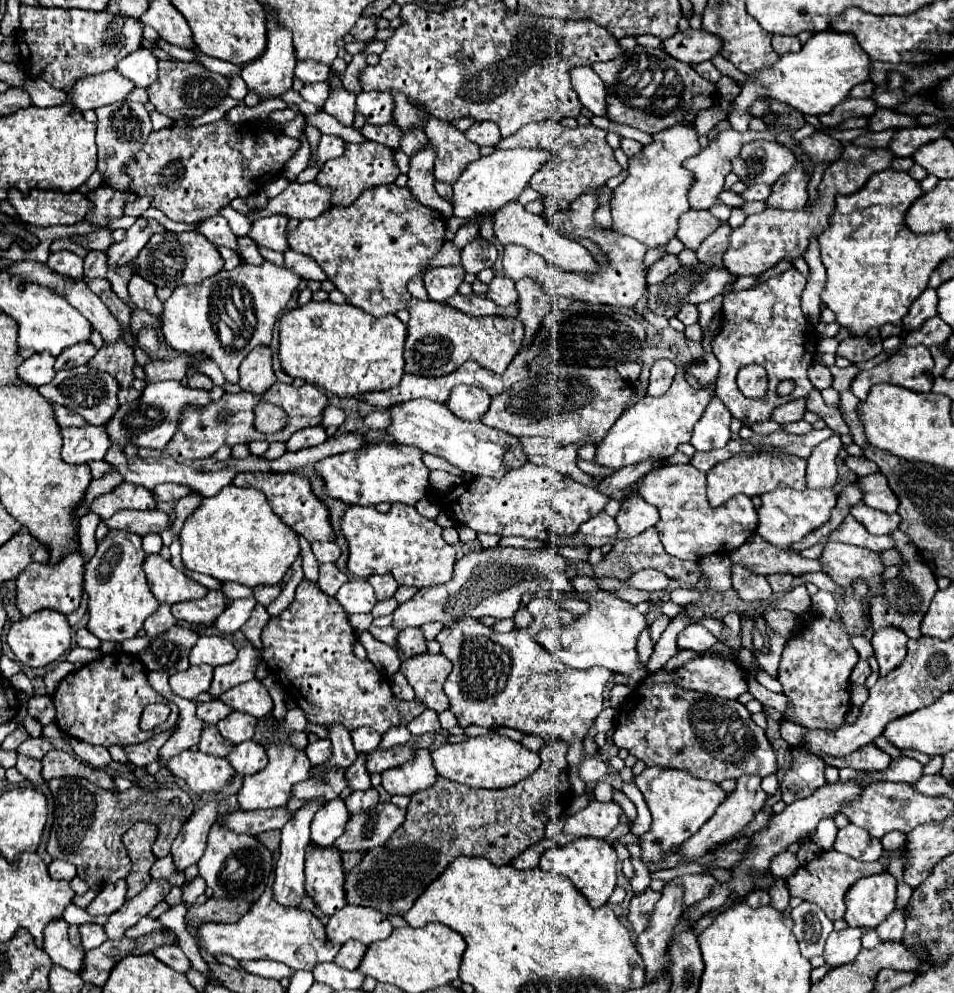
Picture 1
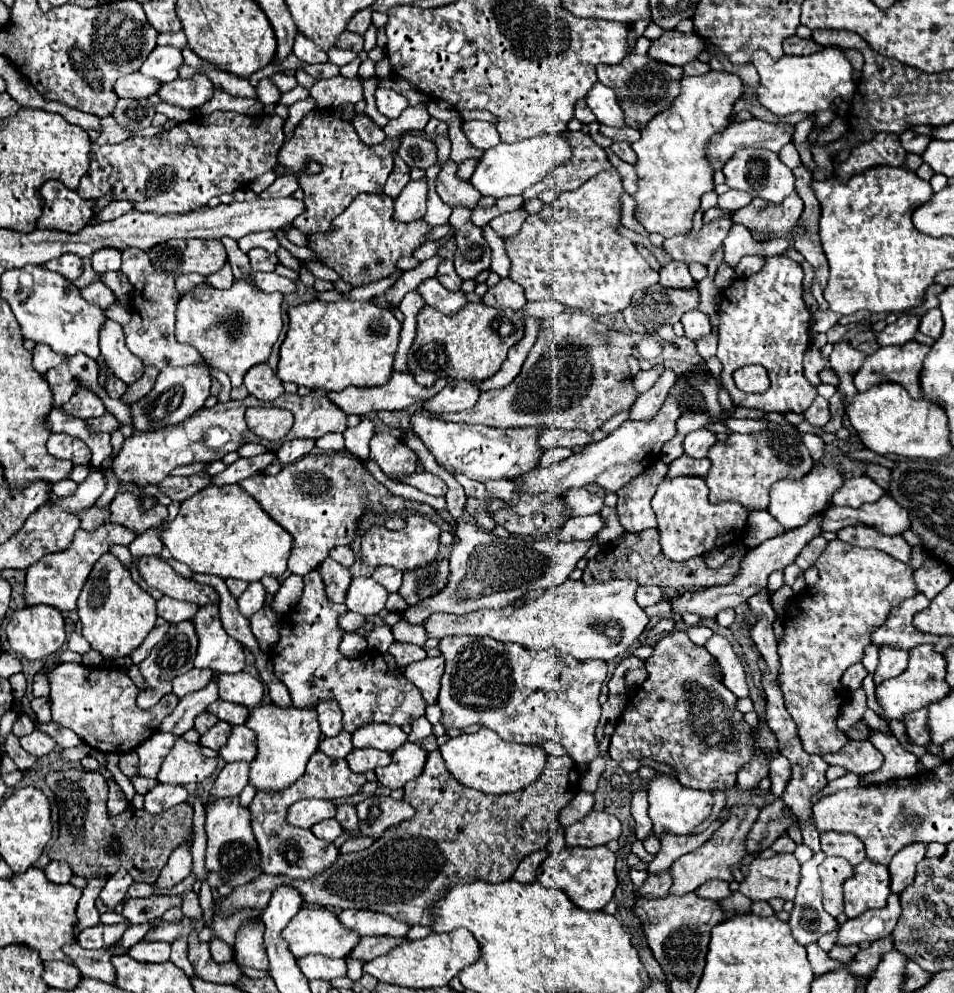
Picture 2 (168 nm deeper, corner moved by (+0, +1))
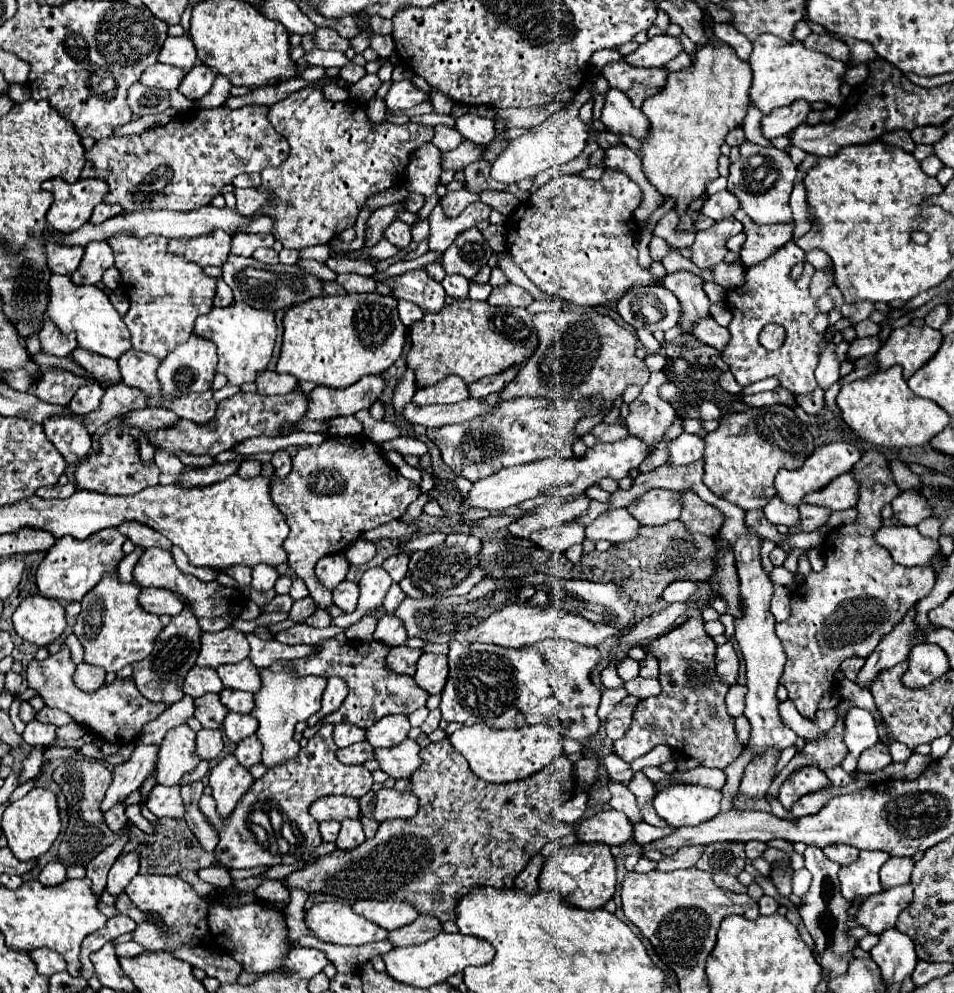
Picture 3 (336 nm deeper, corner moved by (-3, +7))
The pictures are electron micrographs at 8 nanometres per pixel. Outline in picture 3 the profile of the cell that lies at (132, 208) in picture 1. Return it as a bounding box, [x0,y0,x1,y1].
[89,203,123,225]

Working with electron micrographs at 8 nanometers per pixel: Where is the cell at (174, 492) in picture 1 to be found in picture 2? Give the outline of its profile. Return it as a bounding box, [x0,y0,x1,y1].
[158,473,210,503]

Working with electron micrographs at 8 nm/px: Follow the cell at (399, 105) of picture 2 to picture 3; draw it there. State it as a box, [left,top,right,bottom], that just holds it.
[385,81,429,109]

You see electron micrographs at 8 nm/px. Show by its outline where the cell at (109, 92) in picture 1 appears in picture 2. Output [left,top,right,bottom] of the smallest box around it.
[114,73,160,99]

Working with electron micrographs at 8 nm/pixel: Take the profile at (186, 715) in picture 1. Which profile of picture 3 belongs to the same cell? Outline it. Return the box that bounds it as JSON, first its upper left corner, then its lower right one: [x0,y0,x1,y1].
[101,745,157,813]

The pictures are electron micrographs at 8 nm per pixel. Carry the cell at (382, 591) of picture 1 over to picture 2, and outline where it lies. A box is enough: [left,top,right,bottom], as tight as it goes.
[372,567,402,593]

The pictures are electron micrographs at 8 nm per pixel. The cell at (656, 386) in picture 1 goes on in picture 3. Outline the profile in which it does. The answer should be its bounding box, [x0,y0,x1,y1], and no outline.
[625,373,677,453]

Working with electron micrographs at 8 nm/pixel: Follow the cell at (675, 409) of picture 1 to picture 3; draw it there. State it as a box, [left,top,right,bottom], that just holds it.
[461,435,647,511]

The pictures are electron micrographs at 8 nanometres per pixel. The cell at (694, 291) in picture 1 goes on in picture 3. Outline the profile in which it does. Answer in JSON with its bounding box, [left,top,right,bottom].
[617,285,679,331]

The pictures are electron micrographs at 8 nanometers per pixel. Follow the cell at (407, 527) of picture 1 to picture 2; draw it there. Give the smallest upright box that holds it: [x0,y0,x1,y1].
[360,513,440,573]

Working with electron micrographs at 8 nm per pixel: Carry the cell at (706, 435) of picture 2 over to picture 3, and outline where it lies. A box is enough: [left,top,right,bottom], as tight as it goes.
[667,433,705,465]

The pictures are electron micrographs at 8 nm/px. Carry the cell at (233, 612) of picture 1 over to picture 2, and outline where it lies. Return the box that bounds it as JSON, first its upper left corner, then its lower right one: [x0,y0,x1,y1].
[238,581,266,619]

